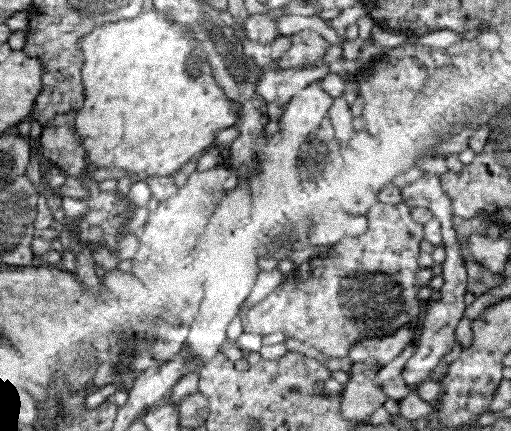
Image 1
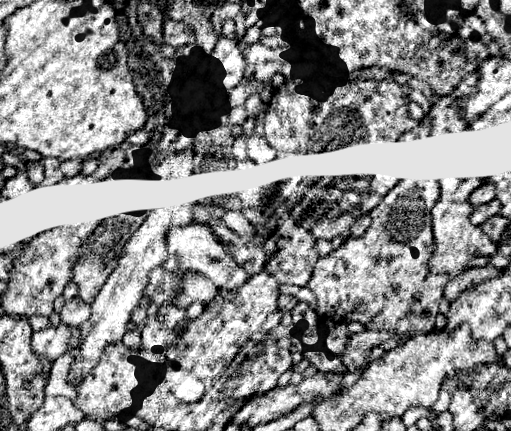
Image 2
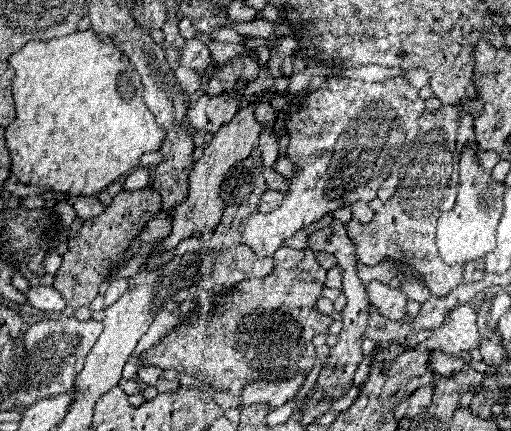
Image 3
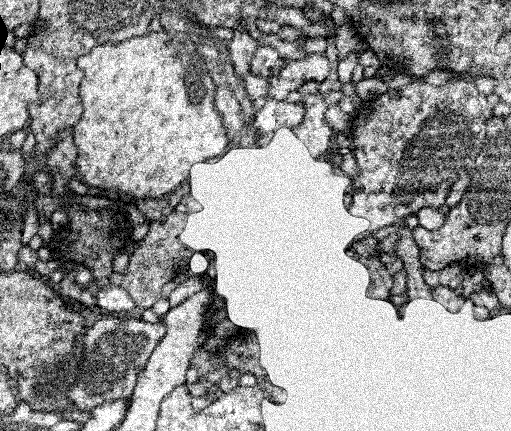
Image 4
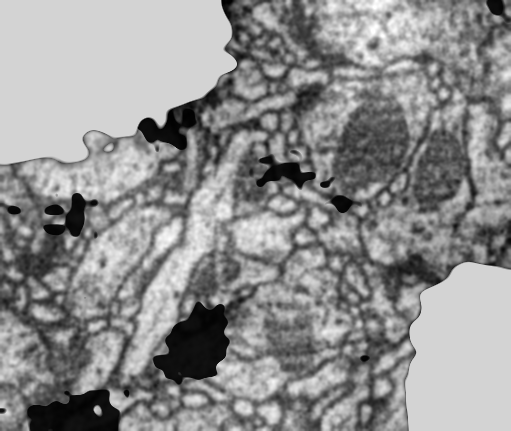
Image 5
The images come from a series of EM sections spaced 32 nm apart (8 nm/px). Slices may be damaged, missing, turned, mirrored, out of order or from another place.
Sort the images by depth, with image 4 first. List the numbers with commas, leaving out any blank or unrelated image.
4, 3, 1, 5, 2

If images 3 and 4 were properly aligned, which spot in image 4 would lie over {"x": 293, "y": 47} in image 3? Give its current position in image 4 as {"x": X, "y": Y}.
{"x": 363, "y": 52}

